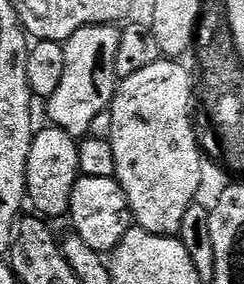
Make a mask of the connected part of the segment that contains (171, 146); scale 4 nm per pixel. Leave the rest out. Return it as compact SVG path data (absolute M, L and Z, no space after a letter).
M163 57L157 59L152 65L147 65L144 69L140 69L140 73L132 73L132 77L121 80L117 84L114 99L108 108L112 117L112 133L108 141L112 145L112 157L116 157L114 178L117 179L128 197L128 205L130 206L133 222L153 235L177 236L180 229L180 221L184 221L185 210L188 209L188 205L192 205L199 198L198 190L202 187L202 151L198 148L198 135L194 132L194 119L190 116L190 106L193 103L196 103L196 83L195 80L194 83L190 80L189 69L182 64L182 61Z

